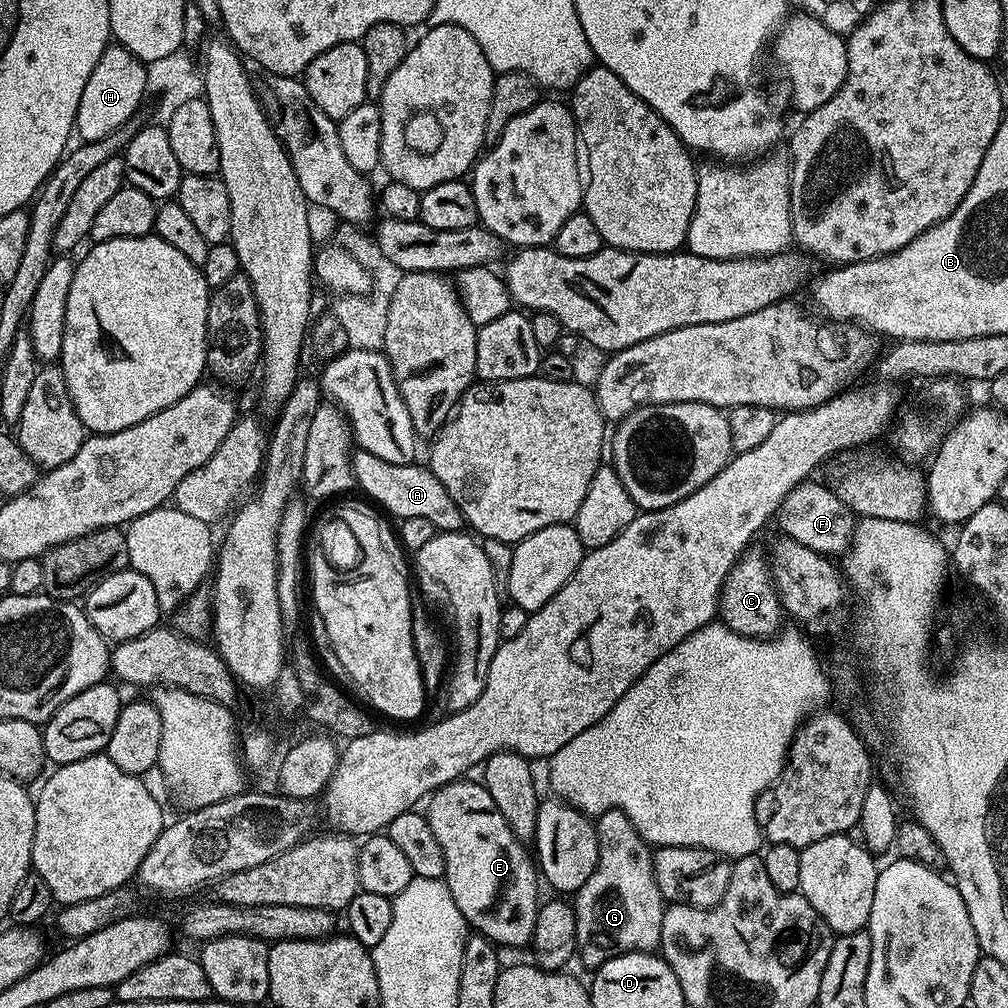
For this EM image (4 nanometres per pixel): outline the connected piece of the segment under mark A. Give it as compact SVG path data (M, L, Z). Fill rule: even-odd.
M363 450L353 451L351 455L355 483L369 496L365 497L379 505L385 513L393 512L400 520L427 518L428 521L434 522L437 530L442 532L458 532L465 527L466 521L464 515L460 513L460 507L456 505L454 498L450 498L446 486L438 482L431 467L419 468L419 463L416 462L411 464L386 462Z

